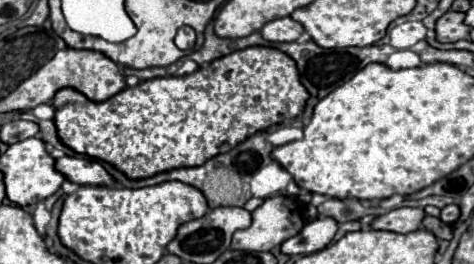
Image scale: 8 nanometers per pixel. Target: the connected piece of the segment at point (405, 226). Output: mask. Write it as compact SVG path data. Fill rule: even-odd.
M400 207L392 209L380 217L376 217L370 227L372 229L384 229L384 231L396 231L396 233L410 233L420 229L424 219L424 209L414 207Z

